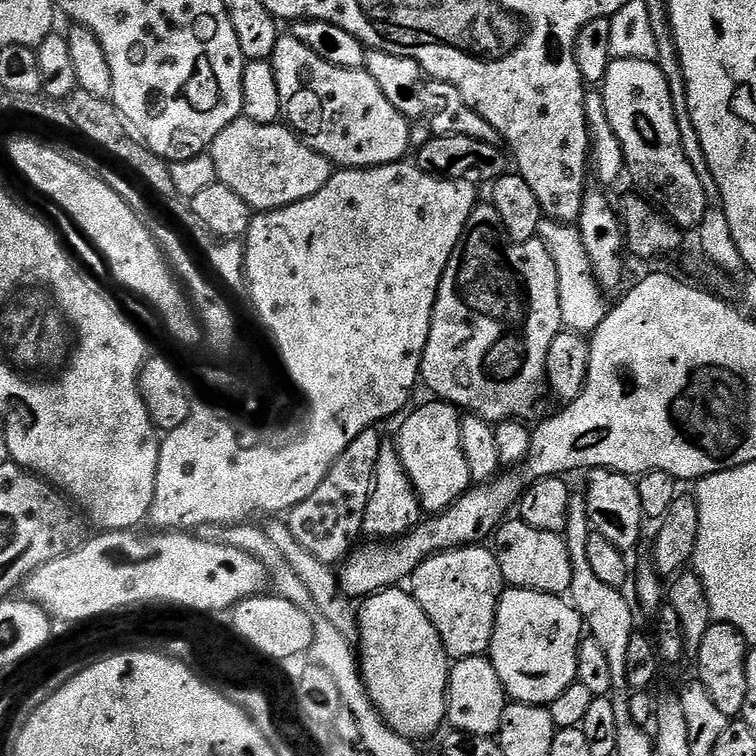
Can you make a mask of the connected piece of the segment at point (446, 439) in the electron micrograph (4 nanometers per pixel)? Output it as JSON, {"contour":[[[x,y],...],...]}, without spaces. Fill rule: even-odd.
{"contour":[[[431,403],[421,408],[413,407],[403,417],[400,437],[395,437],[394,443],[402,458],[404,472],[418,494],[421,509],[428,514],[439,514],[466,495],[473,483],[470,466],[466,466],[466,454],[462,450],[461,409],[455,404]]]}

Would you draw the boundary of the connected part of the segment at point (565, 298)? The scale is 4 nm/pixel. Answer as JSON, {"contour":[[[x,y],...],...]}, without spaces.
{"contour":[[[541,219],[537,237],[550,250],[554,266],[558,270],[558,298],[560,299],[560,322],[569,332],[591,334],[595,332],[610,311],[609,301],[604,301],[605,289],[596,281],[586,246],[582,246],[579,227],[559,224],[556,220]]]}

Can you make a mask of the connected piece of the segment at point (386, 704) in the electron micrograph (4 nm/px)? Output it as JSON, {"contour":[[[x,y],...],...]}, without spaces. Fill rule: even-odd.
{"contour":[[[400,586],[385,588],[367,597],[359,605],[358,615],[360,618],[358,645],[360,679],[364,681],[372,705],[382,714],[384,721],[407,740],[421,742],[420,740],[426,739],[427,736],[434,735],[446,724],[450,667],[448,655],[442,646],[442,638],[438,638],[438,630],[434,630],[434,622],[426,618],[426,610],[418,606],[411,591]]]}

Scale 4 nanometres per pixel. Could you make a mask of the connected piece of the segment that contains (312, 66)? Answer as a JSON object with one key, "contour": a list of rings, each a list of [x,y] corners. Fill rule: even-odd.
{"contour":[[[290,34],[281,35],[274,46],[271,61],[274,78],[278,78],[278,95],[282,98],[282,116],[285,121],[318,154],[322,154],[333,165],[345,168],[376,168],[380,164],[398,164],[405,159],[408,143],[412,140],[410,122],[394,106],[390,106],[386,94],[378,90],[378,82],[361,69],[346,70],[342,66],[330,66],[322,62],[314,50],[302,46],[298,38]]]}

